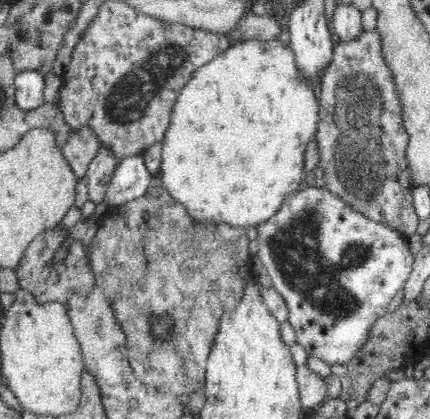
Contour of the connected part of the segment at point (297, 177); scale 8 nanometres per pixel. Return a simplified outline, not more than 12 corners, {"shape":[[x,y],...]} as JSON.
{"shape":[[230,43],[190,74],[161,184],[257,226],[321,121],[291,44]]}

